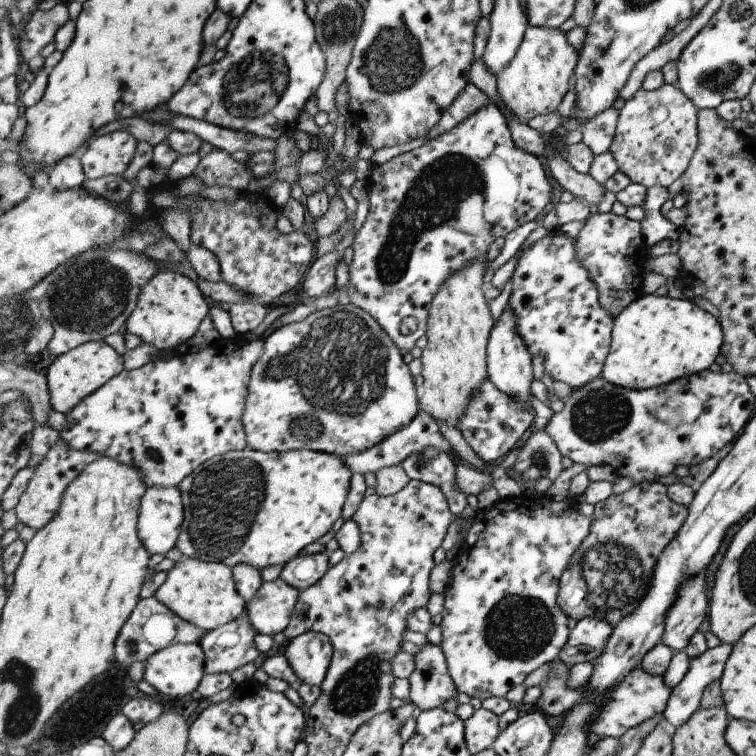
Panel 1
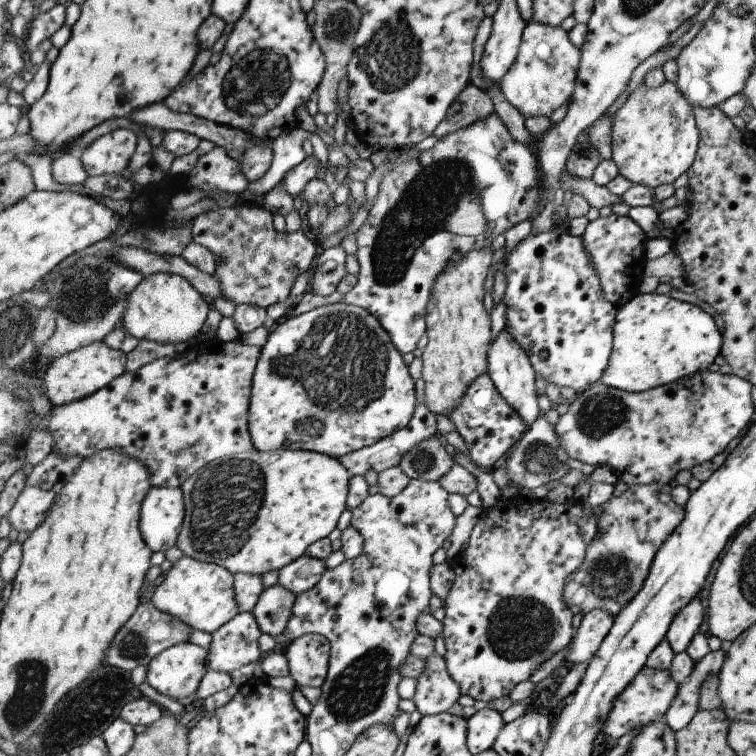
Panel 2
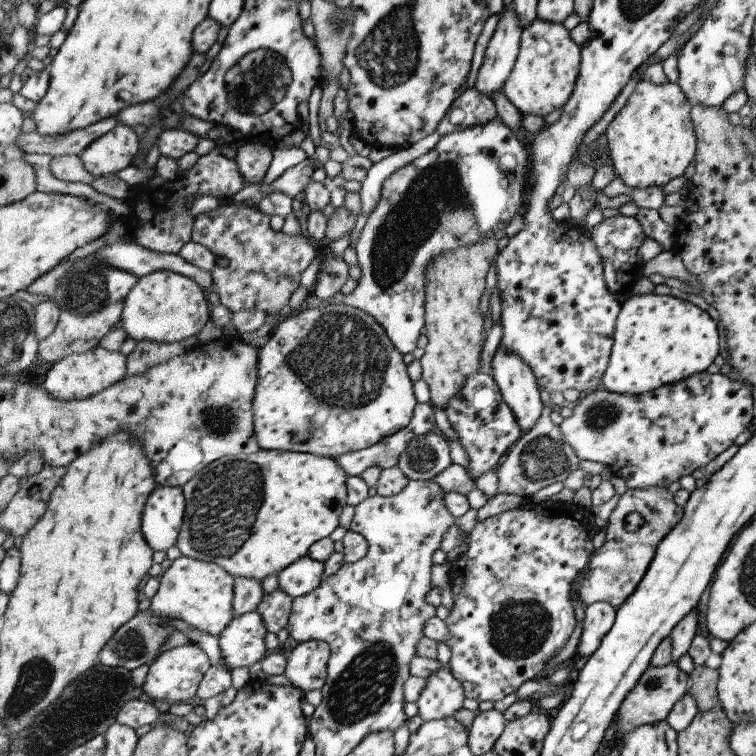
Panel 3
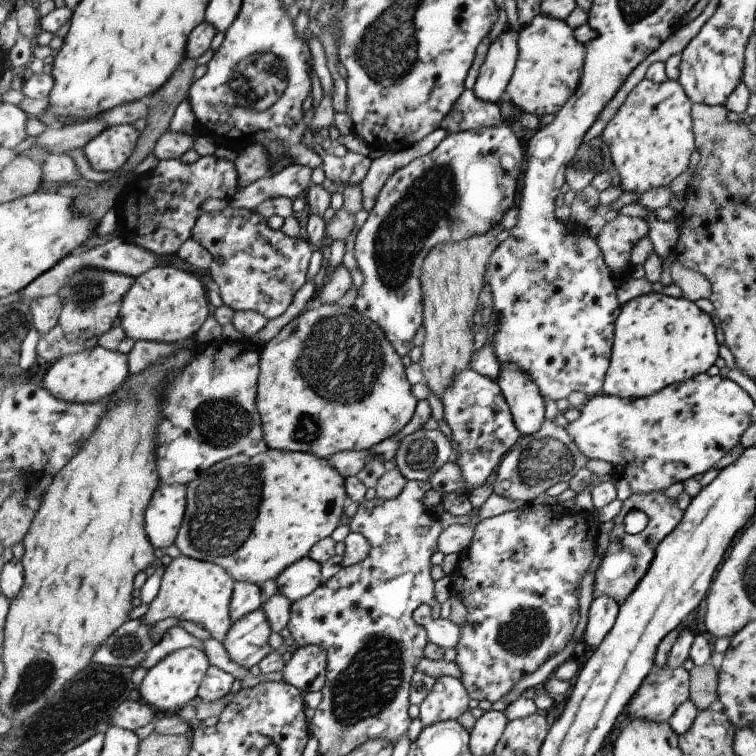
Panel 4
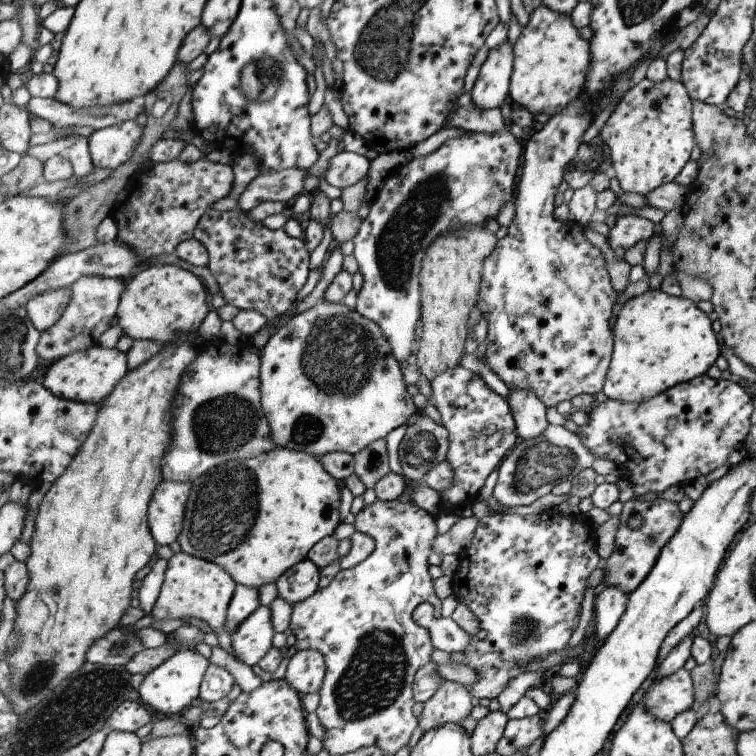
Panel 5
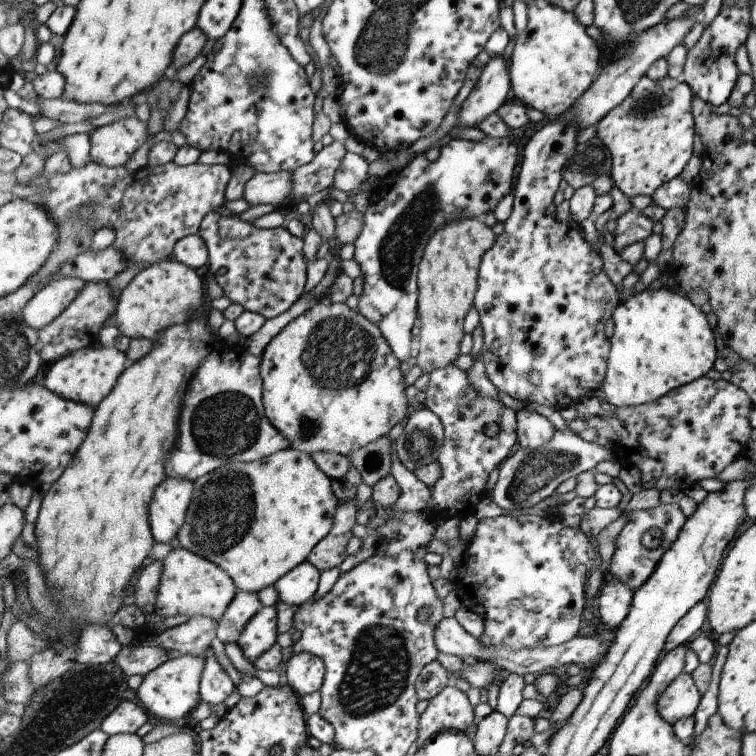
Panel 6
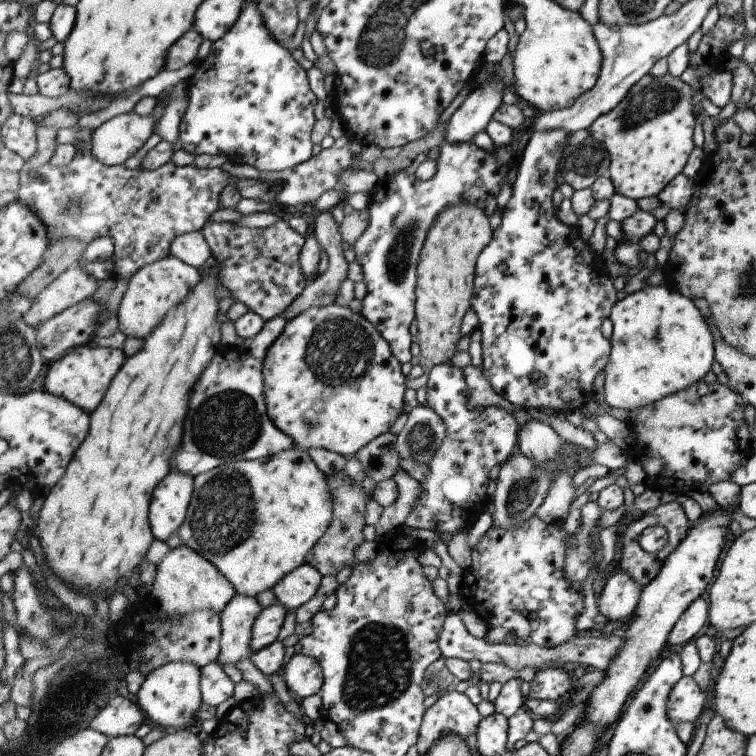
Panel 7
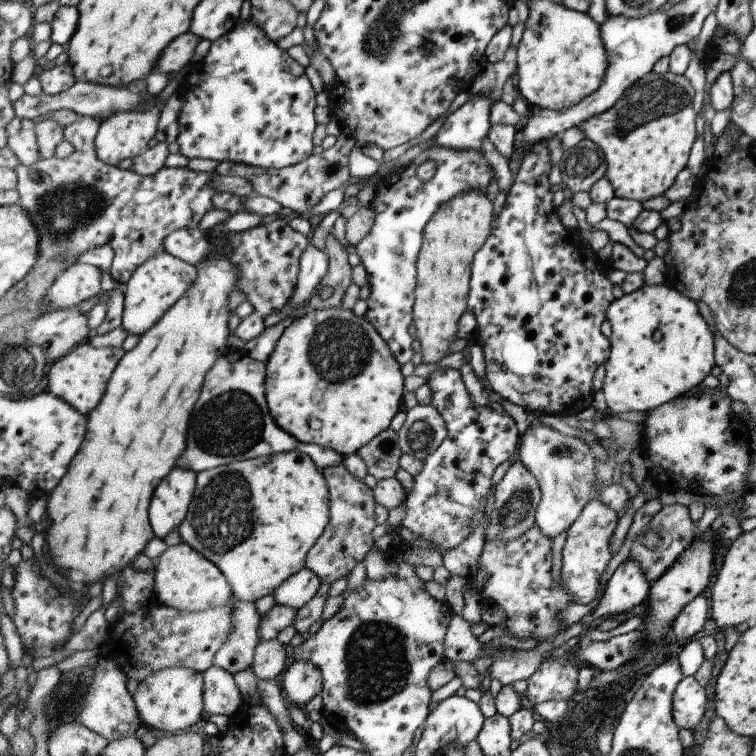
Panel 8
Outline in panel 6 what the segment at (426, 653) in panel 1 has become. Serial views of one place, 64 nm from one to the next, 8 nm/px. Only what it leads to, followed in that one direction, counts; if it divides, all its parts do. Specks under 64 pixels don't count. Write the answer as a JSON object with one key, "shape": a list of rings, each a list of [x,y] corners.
{"shape":[[[453,683],[432,699],[421,715],[417,747],[429,744],[433,736],[449,730],[464,732],[467,726],[476,722],[476,707],[469,702],[469,696],[455,688]]]}

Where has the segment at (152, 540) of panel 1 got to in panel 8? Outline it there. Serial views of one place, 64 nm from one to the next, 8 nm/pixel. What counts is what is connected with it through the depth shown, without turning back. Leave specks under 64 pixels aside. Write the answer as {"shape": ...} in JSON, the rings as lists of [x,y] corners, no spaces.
{"shape":[[[176,467],[165,478],[165,484],[157,488],[150,508],[153,533],[159,538],[178,531],[188,519],[189,510],[195,500],[198,473],[189,468]]]}

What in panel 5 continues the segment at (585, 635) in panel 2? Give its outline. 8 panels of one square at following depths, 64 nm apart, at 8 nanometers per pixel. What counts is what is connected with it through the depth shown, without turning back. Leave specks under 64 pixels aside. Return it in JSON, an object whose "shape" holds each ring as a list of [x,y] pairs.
{"shape":[[[607,586],[597,596],[597,600],[594,602],[594,634],[599,641],[598,645],[619,626],[625,610],[627,610],[627,602],[629,602],[629,594],[621,592],[619,588],[613,588],[613,586]]]}

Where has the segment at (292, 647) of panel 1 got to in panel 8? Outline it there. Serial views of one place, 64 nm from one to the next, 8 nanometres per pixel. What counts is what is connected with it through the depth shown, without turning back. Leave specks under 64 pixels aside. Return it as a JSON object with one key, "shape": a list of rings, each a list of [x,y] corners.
{"shape":[[[293,661],[280,681],[289,703],[302,710],[324,692],[324,674],[313,662]]]}

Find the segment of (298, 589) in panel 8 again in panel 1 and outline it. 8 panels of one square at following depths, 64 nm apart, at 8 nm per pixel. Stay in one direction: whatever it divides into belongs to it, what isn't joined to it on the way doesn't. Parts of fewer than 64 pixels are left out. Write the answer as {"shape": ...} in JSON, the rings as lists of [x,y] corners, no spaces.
{"shape":[[[321,551],[318,554],[297,556],[286,564],[281,577],[285,582],[291,583],[300,591],[304,591],[321,580],[331,567],[330,553]]]}

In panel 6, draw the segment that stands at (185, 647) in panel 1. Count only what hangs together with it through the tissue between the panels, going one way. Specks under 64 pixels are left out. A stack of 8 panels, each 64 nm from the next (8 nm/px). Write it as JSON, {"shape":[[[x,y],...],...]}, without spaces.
{"shape":[[[181,656],[181,658],[173,658],[161,664],[144,677],[137,692],[141,705],[145,706],[152,720],[167,724],[170,722],[182,724],[189,720],[191,713],[199,705],[199,700],[202,700],[200,683],[204,675],[205,664],[205,658],[201,656]]]}

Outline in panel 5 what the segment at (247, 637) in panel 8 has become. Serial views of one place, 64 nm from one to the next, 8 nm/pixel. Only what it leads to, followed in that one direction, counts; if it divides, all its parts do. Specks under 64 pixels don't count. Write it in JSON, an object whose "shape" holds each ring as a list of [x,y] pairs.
{"shape":[[[237,585],[236,594],[228,611],[227,630],[229,634],[233,636],[237,628],[261,607],[259,589]]]}

